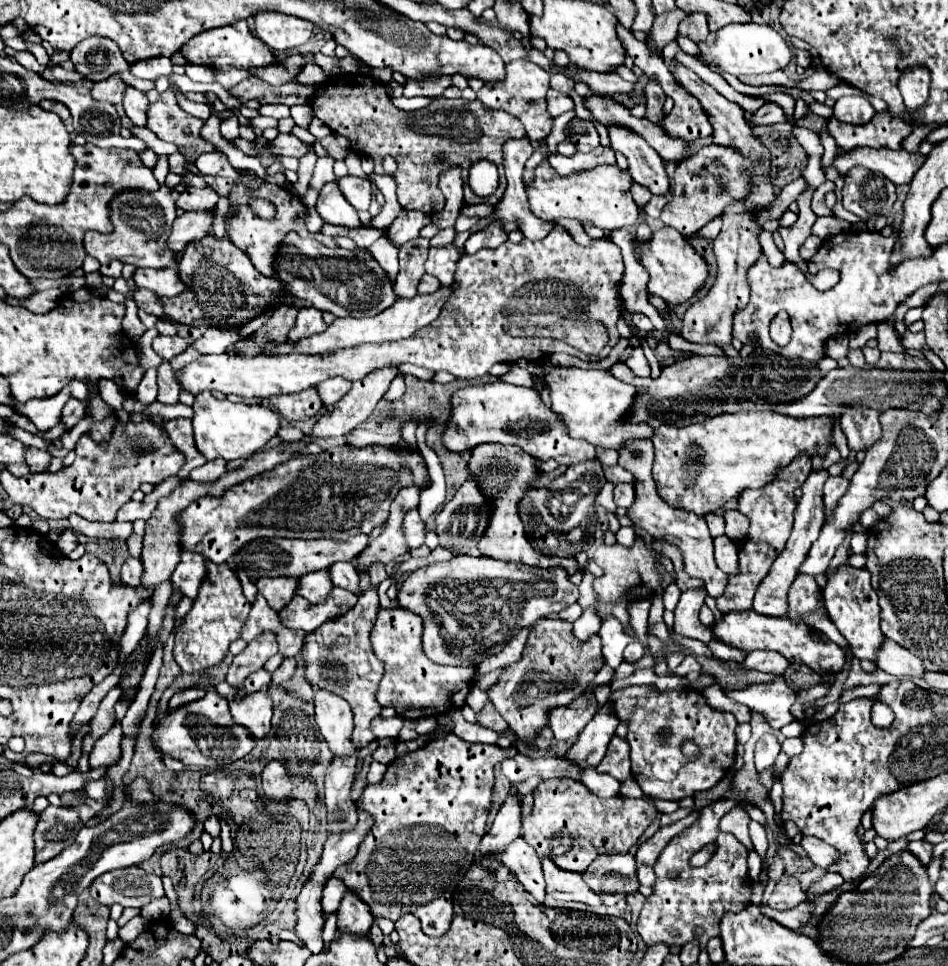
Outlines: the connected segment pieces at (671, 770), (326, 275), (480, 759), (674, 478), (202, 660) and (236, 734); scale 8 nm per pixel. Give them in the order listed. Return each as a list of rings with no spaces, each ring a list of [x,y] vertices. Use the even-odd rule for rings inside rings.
[[[626,686],[610,694],[610,704],[620,722],[628,724],[626,740],[630,744],[632,776],[646,796],[682,800],[694,796],[698,790],[710,790],[730,772],[736,758],[734,728],[738,722],[734,714],[710,708],[702,692],[686,686],[666,692],[652,686]],[[664,728],[668,728],[672,736],[666,744],[660,744],[656,732]],[[686,740],[698,746],[698,756],[682,754]]]
[[[296,232],[288,234],[284,256],[276,258],[276,278],[290,286],[290,294],[308,300],[322,312],[332,312],[336,318],[376,316],[396,300],[388,276],[366,250],[360,248],[356,254],[342,248],[332,250],[314,238],[300,238]],[[358,284],[364,284],[364,290],[358,290]]]
[[[448,734],[416,752],[392,760],[384,780],[366,786],[362,798],[356,802],[356,806],[374,814],[376,824],[362,842],[356,858],[338,866],[332,876],[342,880],[348,890],[356,892],[358,898],[368,904],[374,918],[396,922],[404,914],[412,914],[420,920],[424,934],[432,938],[444,936],[452,922],[452,892],[476,862],[478,842],[484,836],[486,818],[492,808],[494,766],[514,754],[514,746],[504,750],[496,744],[470,744],[456,734]]]
[[[764,404],[752,408],[750,412],[722,414],[722,416],[706,418],[704,422],[688,424],[682,428],[662,426],[656,430],[652,442],[654,442],[654,454],[656,454],[652,474],[654,474],[654,482],[656,482],[656,490],[660,498],[664,502],[670,502],[670,506],[692,512],[696,516],[706,516],[710,512],[720,510],[730,498],[740,496],[746,488],[762,488],[770,484],[776,476],[776,470],[788,466],[796,456],[806,454],[808,458],[812,456],[826,458],[828,448],[834,446],[830,416],[798,420],[798,418],[780,414]]]
[[[208,562],[208,576],[200,586],[198,598],[192,610],[184,616],[184,624],[176,630],[174,658],[184,672],[200,672],[214,664],[220,664],[228,654],[234,640],[240,638],[240,630],[248,618],[250,602],[242,594],[242,586],[228,564]]]
[[[208,690],[204,698],[182,706],[178,710],[168,710],[164,720],[154,728],[154,744],[162,754],[184,762],[186,766],[198,766],[208,770],[218,770],[228,766],[256,748],[256,738],[248,732],[246,726],[236,724],[228,710],[228,700],[216,690]]]

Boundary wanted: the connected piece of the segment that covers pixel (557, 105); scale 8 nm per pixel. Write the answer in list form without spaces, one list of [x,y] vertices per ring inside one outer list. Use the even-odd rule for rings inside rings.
[[[548,90],[548,110],[552,116],[558,116],[566,110],[574,110],[574,100],[562,92]]]

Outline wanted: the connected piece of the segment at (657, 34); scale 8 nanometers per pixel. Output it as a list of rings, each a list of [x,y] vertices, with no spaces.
[[[676,10],[676,12],[664,12],[660,16],[656,16],[654,26],[652,26],[652,44],[650,48],[654,52],[658,52],[660,48],[664,48],[668,42],[676,40],[678,36],[678,24],[682,22],[682,18],[686,18],[688,12],[684,10]]]

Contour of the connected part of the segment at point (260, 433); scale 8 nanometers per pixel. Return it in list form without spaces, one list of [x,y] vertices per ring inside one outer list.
[[[210,392],[196,394],[194,400],[194,440],[198,450],[208,458],[224,458],[224,460],[236,460],[246,458],[258,450],[262,450],[270,438],[278,434],[280,428],[280,416],[262,406],[262,404],[234,404],[230,400],[216,400]]]

